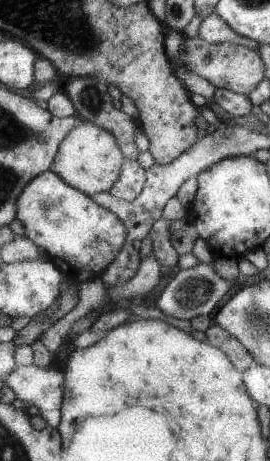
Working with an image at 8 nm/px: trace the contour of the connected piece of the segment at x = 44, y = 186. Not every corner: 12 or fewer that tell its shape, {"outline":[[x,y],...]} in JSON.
{"outline":[[53,170],[19,196],[24,236],[78,284],[101,277],[127,226]]}

